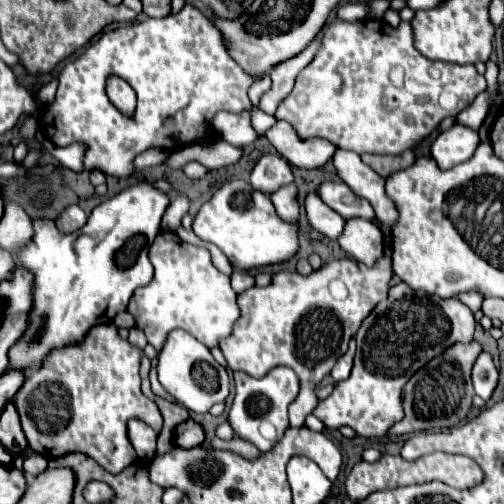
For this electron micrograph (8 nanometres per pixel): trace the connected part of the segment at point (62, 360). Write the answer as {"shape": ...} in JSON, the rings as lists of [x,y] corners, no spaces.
{"shape":[[[98,324],[88,330],[84,340],[80,344],[70,344],[62,348],[54,348],[44,360],[40,368],[32,368],[28,372],[28,380],[24,382],[24,388],[16,394],[16,408],[20,414],[22,430],[26,434],[28,446],[50,458],[60,458],[72,452],[82,452],[94,458],[102,468],[106,468],[112,474],[122,472],[128,464],[134,460],[134,448],[128,440],[128,420],[140,418],[148,422],[154,430],[162,428],[162,414],[158,406],[148,400],[140,390],[140,358],[142,350],[132,346],[128,340],[118,336],[118,328],[114,324]]]}

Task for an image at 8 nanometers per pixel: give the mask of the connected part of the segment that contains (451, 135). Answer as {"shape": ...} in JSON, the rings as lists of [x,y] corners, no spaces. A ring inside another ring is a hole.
{"shape":[[[454,124],[452,128],[440,132],[438,138],[432,142],[432,156],[440,164],[440,168],[446,170],[470,160],[478,146],[478,130],[472,130],[464,124]]]}

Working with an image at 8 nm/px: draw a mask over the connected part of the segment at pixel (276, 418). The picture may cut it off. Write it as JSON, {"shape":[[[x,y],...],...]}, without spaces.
{"shape":[[[276,366],[262,378],[252,378],[246,372],[234,372],[236,382],[236,398],[230,408],[230,424],[236,432],[236,436],[250,440],[256,444],[262,452],[268,452],[286,432],[288,428],[288,406],[298,396],[298,376],[292,372],[292,368]]]}

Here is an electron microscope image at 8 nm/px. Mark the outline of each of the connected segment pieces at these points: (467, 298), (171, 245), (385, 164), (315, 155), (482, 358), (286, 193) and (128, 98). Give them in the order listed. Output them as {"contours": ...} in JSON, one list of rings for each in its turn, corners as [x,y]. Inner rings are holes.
{"contours":[[[[462,292],[460,296],[458,296],[458,300],[460,302],[464,302],[472,312],[478,312],[480,310],[480,306],[482,306],[482,296],[480,294],[476,294],[476,292]]],[[[160,232],[148,250],[148,258],[154,266],[154,278],[150,280],[150,284],[136,288],[128,304],[128,312],[134,316],[136,328],[140,328],[146,334],[148,344],[152,344],[160,352],[166,342],[168,332],[174,328],[182,328],[190,332],[200,342],[204,342],[208,348],[216,348],[222,338],[228,338],[232,334],[232,328],[236,320],[240,318],[240,306],[236,302],[238,294],[230,286],[230,276],[222,274],[212,264],[212,256],[206,248],[182,242],[174,232]]],[[[410,148],[410,150],[406,150],[406,152],[402,152],[402,154],[398,154],[398,156],[378,156],[378,154],[364,154],[362,156],[362,160],[370,166],[370,168],[374,168],[380,176],[390,176],[392,172],[396,172],[396,170],[404,170],[404,168],[408,168],[412,162],[414,162],[414,150]]],[[[276,122],[266,132],[266,138],[278,150],[278,154],[296,168],[320,168],[328,160],[332,160],[334,152],[338,150],[328,140],[320,140],[320,138],[304,140],[296,136],[296,132],[292,132],[292,126],[284,122]]],[[[482,352],[472,368],[472,384],[474,392],[482,398],[488,400],[498,384],[498,370],[494,366],[494,360],[488,352]]],[[[288,184],[286,188],[272,192],[270,198],[272,198],[272,204],[274,204],[280,220],[284,220],[288,224],[300,222],[300,202],[296,198],[296,186],[294,184]]],[[[110,76],[106,82],[106,94],[110,98],[110,102],[124,114],[124,116],[132,116],[136,110],[136,92],[132,90],[132,86],[122,80],[120,76]]]]}

